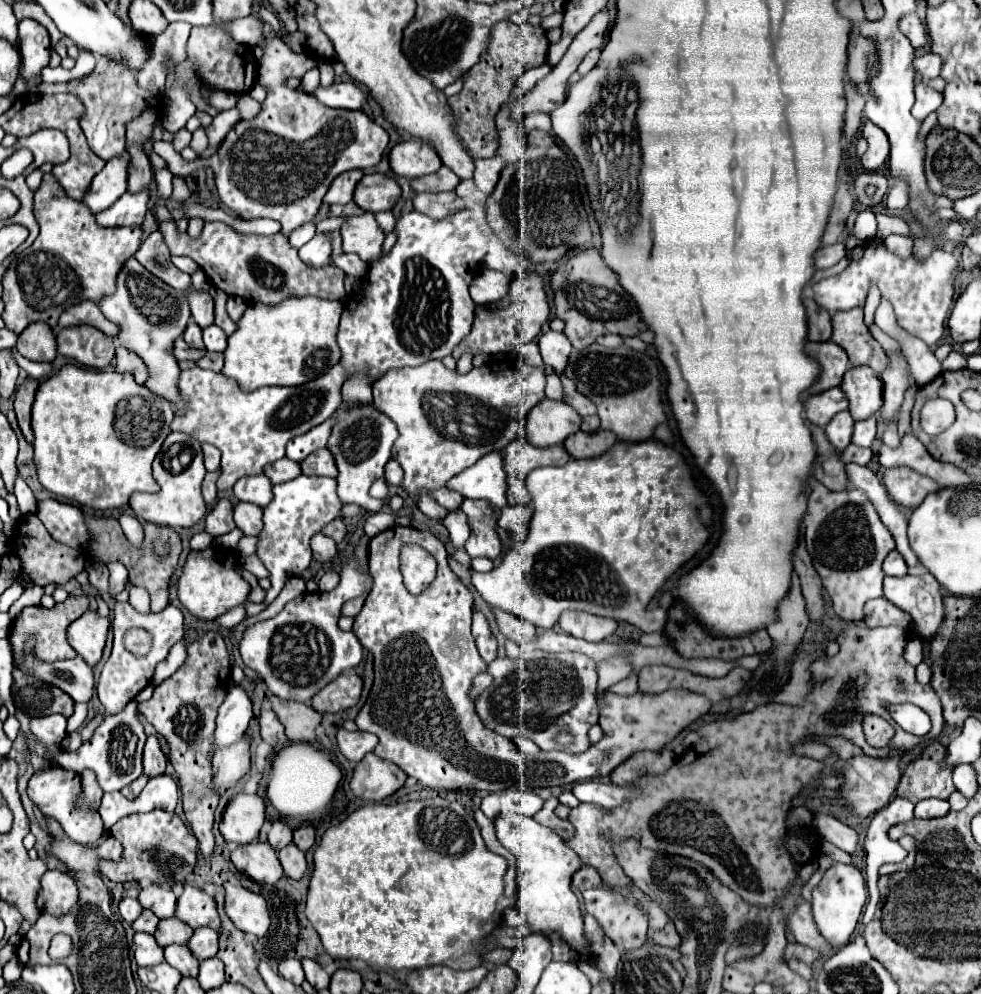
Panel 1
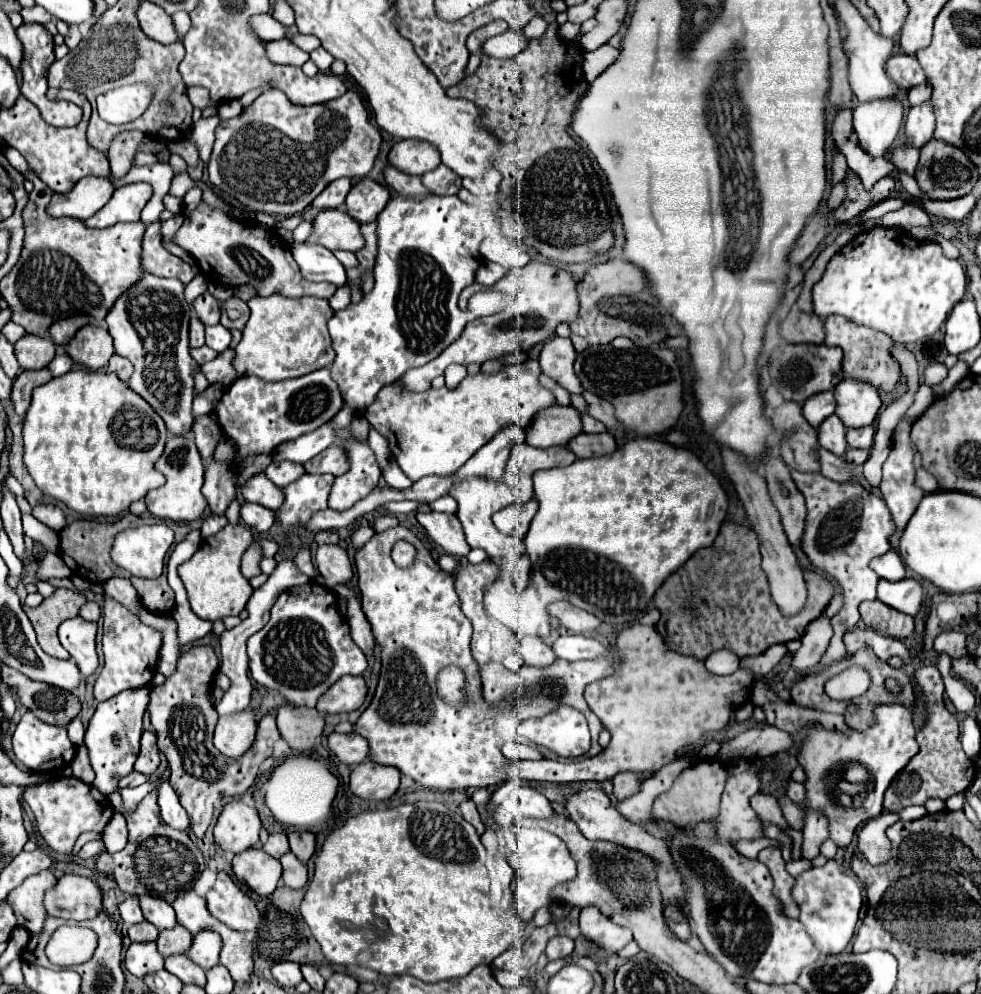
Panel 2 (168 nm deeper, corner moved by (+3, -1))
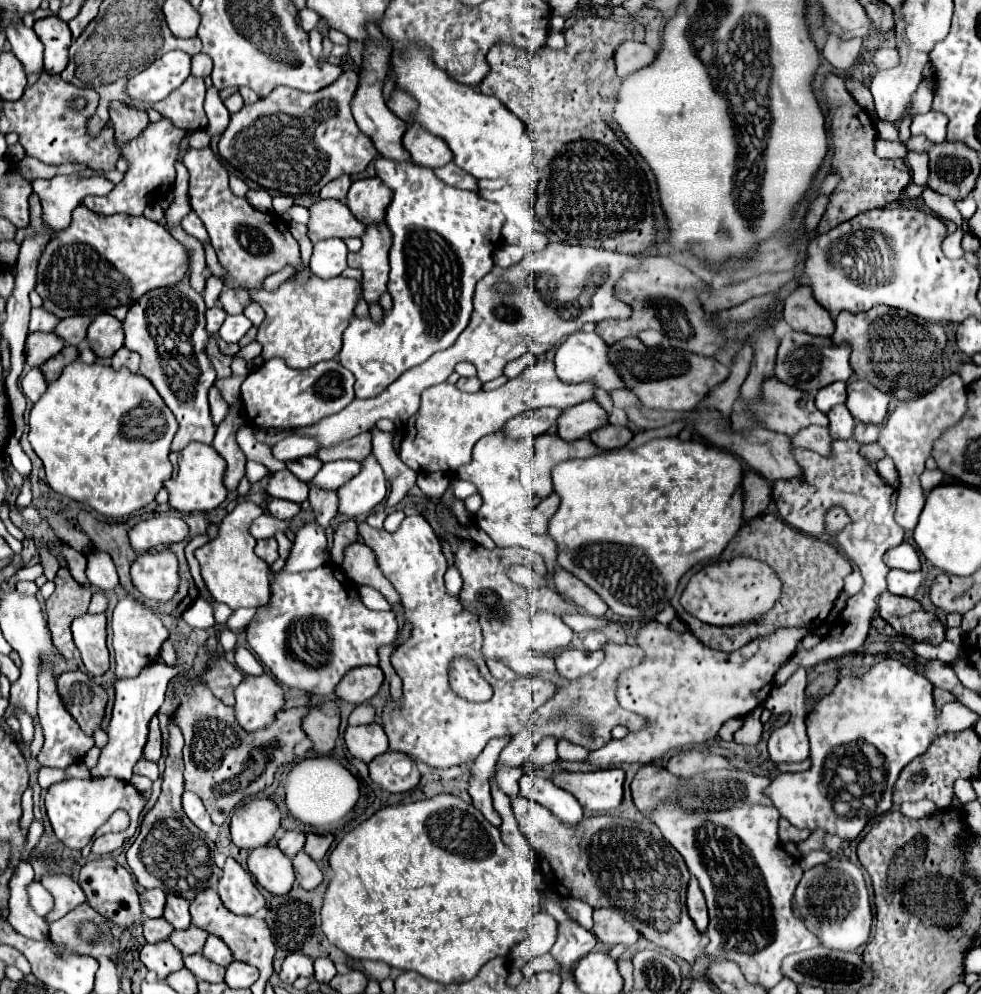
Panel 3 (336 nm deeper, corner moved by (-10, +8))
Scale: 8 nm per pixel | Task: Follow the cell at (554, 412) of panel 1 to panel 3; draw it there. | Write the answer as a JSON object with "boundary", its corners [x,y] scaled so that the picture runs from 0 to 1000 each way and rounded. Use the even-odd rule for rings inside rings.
{"boundary":[[[597,403],[573,413],[573,420],[567,424],[567,434],[575,444],[589,444],[599,440],[606,432],[612,432],[620,426],[620,415],[608,405]]]}

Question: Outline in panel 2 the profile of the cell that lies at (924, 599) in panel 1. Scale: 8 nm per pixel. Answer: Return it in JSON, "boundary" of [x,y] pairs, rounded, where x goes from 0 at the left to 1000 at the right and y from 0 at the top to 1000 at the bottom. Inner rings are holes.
{"boundary":[[[920,581],[916,586],[896,584],[894,602],[916,616],[935,620],[941,608],[941,592],[933,581]]]}

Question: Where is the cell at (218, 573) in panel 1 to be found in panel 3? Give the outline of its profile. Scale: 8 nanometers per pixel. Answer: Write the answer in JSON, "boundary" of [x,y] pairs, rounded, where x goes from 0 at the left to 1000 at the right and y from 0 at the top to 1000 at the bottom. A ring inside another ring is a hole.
{"boundary":[[[247,504],[224,526],[224,536],[218,544],[200,552],[200,562],[206,570],[206,582],[212,589],[216,601],[234,613],[267,611],[275,605],[275,570],[259,556],[261,542],[255,538],[255,526],[265,520],[269,512],[259,504]]]}

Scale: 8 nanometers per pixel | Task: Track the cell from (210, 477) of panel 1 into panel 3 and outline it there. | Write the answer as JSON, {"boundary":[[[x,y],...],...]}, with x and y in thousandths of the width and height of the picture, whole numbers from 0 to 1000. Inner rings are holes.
{"boundary":[[[253,428],[247,430],[247,432],[243,434],[241,442],[243,442],[243,448],[245,448],[245,452],[251,456],[253,462],[259,462],[259,464],[263,464],[263,466],[275,468],[277,474],[285,474],[285,472],[292,470],[290,466],[285,466],[285,464],[281,464],[281,462],[277,460],[277,454],[275,454],[273,448],[263,446],[263,444],[259,442],[259,434],[257,434],[257,430],[253,430]]]}

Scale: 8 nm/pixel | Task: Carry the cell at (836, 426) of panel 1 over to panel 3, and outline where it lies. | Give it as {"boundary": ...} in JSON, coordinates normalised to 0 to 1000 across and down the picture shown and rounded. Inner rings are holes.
{"boundary":[[[852,407],[850,411],[846,411],[844,422],[846,422],[844,434],[846,434],[848,442],[866,442],[869,440],[873,426],[862,407]]]}

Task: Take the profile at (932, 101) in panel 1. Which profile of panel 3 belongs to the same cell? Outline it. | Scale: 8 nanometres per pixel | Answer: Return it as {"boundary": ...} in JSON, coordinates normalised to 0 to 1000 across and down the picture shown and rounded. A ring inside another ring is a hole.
{"boundary":[[[946,112],[942,116],[932,116],[928,132],[930,136],[942,136],[948,144],[962,144],[964,142],[964,116]]]}

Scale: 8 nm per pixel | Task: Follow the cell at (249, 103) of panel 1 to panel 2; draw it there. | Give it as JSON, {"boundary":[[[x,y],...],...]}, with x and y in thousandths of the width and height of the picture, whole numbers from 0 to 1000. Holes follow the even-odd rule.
{"boundary":[[[231,101],[231,103],[225,103],[223,105],[223,117],[225,117],[225,121],[240,119],[246,113],[248,113],[248,105],[244,101]]]}

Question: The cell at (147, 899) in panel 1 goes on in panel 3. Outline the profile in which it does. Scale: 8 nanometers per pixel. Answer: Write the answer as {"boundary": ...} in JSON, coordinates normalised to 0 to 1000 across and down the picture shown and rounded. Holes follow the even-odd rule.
{"boundary":[[[171,900],[169,914],[167,914],[167,925],[177,931],[177,935],[192,935],[194,933],[194,919],[192,919],[194,908],[186,902]]]}

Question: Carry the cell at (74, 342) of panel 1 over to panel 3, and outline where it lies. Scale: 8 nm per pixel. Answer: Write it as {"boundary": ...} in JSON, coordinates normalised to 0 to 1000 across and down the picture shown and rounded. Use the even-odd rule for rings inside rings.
{"boundary":[[[110,315],[98,317],[90,329],[90,345],[100,359],[114,359],[126,345],[124,325]]]}

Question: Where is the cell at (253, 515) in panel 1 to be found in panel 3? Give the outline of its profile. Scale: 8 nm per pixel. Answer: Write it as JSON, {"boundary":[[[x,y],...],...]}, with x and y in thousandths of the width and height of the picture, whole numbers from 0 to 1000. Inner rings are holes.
{"boundary":[[[277,502],[273,506],[273,512],[275,512],[277,520],[287,522],[287,524],[296,524],[296,522],[300,522],[306,516],[306,508],[304,506],[290,504],[290,502]]]}

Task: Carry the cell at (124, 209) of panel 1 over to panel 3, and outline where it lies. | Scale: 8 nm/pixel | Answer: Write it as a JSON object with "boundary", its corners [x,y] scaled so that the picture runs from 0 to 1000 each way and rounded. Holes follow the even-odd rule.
{"boundary":[[[163,120],[161,124],[151,124],[151,128],[137,138],[130,144],[118,144],[118,148],[122,150],[124,158],[130,162],[130,170],[126,174],[126,180],[116,186],[116,190],[110,196],[98,198],[98,196],[90,196],[88,200],[84,200],[84,204],[102,216],[118,216],[118,214],[128,214],[128,216],[145,216],[145,212],[149,210],[149,206],[155,202],[157,194],[167,190],[167,188],[175,188],[177,184],[177,164],[181,162],[183,156],[183,142],[190,138],[188,130],[177,128],[171,120]]]}

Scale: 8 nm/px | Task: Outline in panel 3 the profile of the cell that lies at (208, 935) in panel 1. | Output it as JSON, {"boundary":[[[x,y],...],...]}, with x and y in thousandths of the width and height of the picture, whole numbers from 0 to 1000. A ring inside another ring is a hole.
{"boundary":[[[212,941],[212,947],[206,955],[206,961],[212,967],[216,967],[220,971],[226,971],[226,973],[232,973],[239,967],[234,955],[230,955],[230,951],[226,951],[226,947],[222,947],[222,943],[218,943],[218,941]]]}

